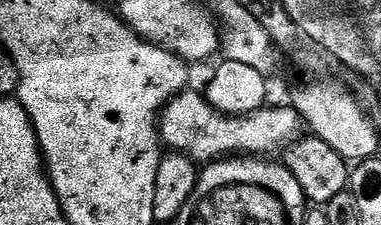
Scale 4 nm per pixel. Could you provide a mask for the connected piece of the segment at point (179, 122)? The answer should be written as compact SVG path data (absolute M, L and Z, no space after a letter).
M186 90L180 96L169 101L159 113L159 139L166 149L182 156L188 156L194 162L212 162L222 158L233 158L238 154L248 154L253 158L265 158L269 152L284 153L302 135L303 125L300 116L291 106L272 108L266 106L260 112L250 116L225 116L215 111L200 91Z

